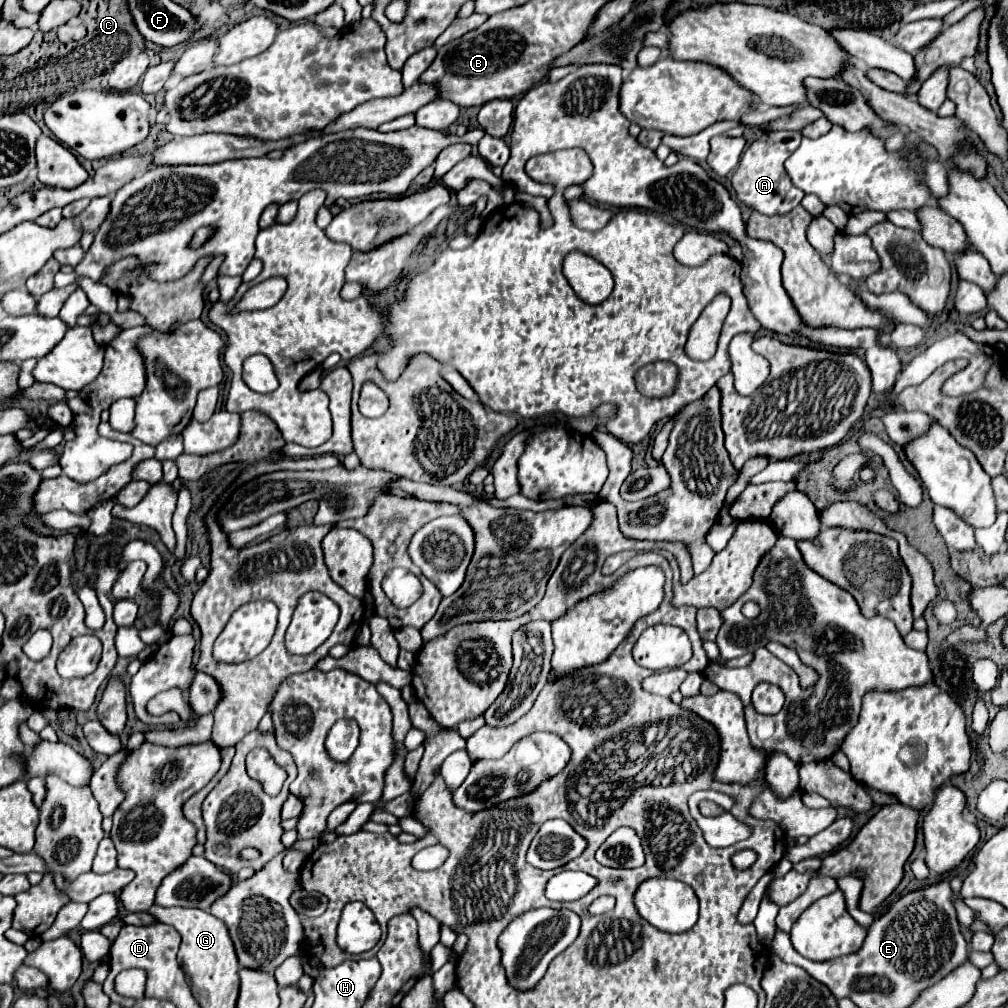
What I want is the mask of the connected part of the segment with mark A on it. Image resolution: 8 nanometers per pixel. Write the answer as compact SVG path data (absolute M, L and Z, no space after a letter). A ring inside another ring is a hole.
M770 131L762 133L760 139L750 143L732 177L732 187L736 191L738 201L764 215L784 215L798 207L804 197L804 191L792 185L790 177L784 171L784 161L788 159L788 155L792 155L792 149L796 149L800 141L800 131Z

